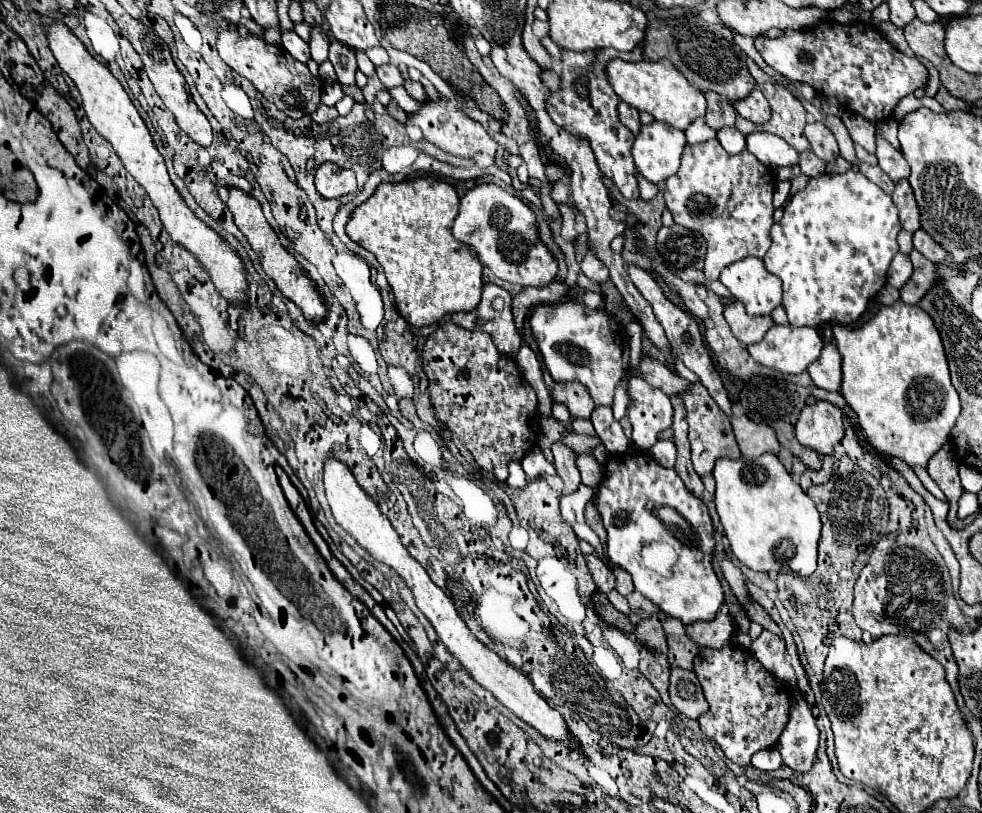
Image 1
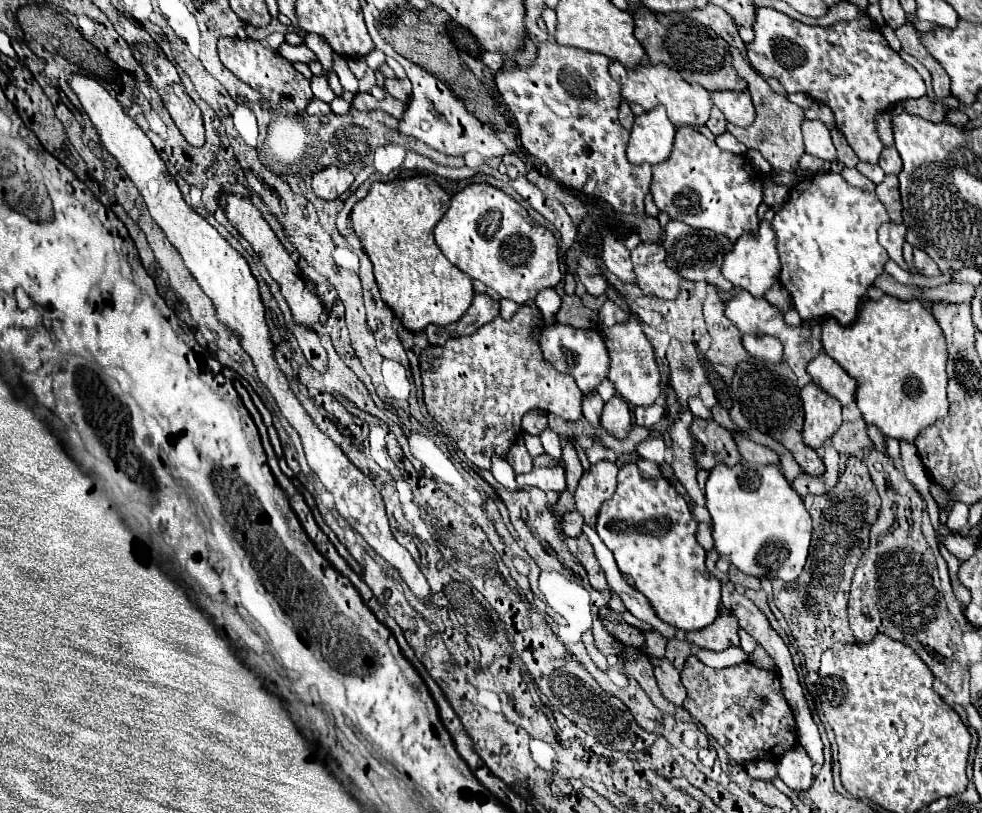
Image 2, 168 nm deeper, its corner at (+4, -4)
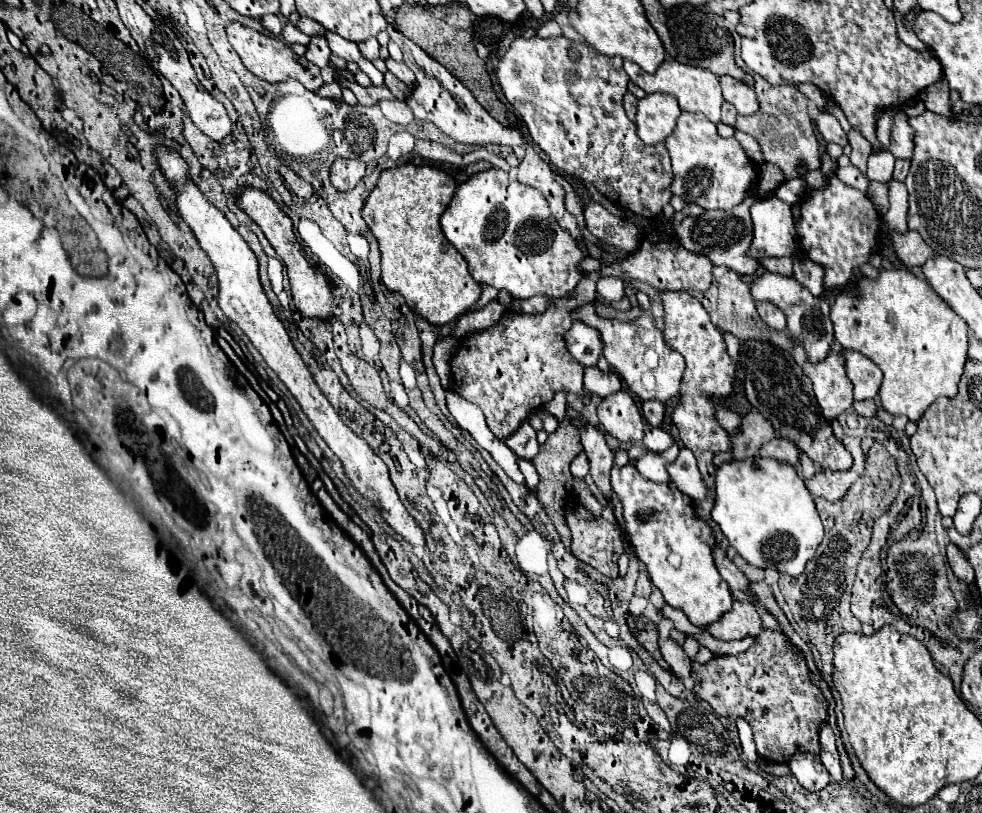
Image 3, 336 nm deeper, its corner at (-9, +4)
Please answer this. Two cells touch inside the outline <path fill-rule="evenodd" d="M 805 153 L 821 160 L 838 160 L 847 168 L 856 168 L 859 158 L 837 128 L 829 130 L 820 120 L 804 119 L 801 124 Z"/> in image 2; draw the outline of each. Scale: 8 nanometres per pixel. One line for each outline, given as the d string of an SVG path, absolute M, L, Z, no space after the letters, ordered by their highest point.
M804 119L801 124L805 153L817 156L821 160L833 162L836 160L836 149L827 125L820 120Z
M833 128L830 130L830 136L833 144L835 145L836 160L844 164L849 169L856 168L856 164L860 162L859 158L857 158L854 150L849 146L849 143L845 140L845 137L843 137L841 131L837 130L837 128Z

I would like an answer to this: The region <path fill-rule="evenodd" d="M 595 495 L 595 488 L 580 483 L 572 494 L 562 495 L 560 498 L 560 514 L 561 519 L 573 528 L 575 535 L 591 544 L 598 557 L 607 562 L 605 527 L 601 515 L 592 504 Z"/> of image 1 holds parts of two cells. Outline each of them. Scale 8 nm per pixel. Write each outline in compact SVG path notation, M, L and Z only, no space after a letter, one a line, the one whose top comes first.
M580 483L572 494L562 495L560 498L560 514L561 519L573 528L575 535L591 544L592 548L598 553L598 557L602 561L607 562L608 556L604 546L599 541L597 534L586 524L584 517L586 506L592 503L595 495L595 488Z
M592 503L587 504L586 511L584 511L584 517L586 524L597 534L599 541L605 548L607 545L605 527L602 524L601 515L595 511Z

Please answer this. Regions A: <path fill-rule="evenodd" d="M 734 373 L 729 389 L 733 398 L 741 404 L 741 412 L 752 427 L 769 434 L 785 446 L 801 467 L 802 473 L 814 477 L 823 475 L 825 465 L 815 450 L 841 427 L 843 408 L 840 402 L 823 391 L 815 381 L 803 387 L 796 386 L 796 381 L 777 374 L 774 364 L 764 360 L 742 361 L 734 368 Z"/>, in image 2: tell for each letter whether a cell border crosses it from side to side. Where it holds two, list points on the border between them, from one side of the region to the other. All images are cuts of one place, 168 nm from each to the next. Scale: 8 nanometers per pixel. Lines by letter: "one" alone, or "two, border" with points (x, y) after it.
A: two, border (800, 387), (800, 400), (803, 408), (801, 436), (802, 440), (814, 450)

